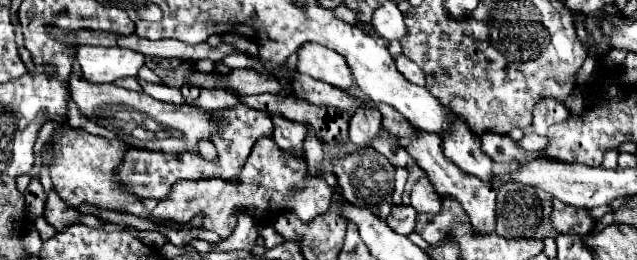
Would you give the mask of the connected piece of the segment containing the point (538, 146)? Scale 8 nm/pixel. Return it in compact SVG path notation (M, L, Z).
M531 133L525 135L520 141L517 142L517 144L529 151L542 151L546 148L548 140L544 136Z

